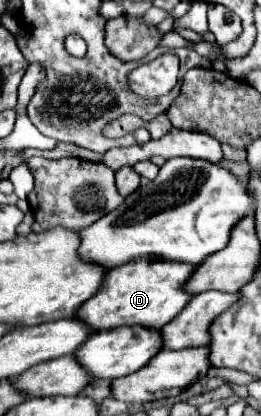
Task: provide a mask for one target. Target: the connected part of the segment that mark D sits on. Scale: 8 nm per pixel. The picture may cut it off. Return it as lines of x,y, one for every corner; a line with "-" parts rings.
138,259
126,265
108,269
96,295
92,295
74,313
92,331
108,331
116,327
144,325
146,329
160,329
172,317
176,317
190,299
190,293
182,291
184,283
192,275
194,265
160,259

